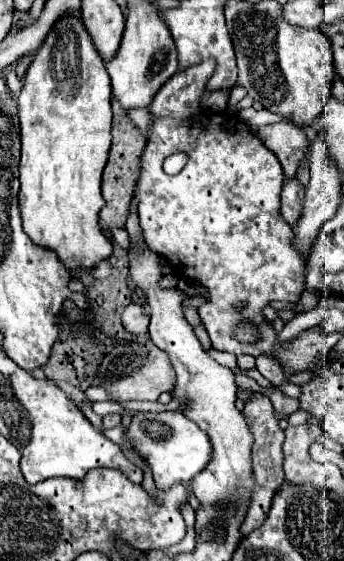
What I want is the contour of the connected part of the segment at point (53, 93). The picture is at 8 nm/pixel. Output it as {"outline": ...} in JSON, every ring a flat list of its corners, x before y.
{"outline":[[62,16,58,24,50,30,42,48,34,54,34,60,26,72,26,82,18,96,22,128,18,206,24,232,36,246,56,252,58,260,72,274,72,278,78,278,80,270,94,270,100,260,106,260,112,254,112,242,102,234,98,222,98,214,104,208,104,198,100,194,100,178,112,142,110,94,112,86,108,72,82,20,78,16]]}

